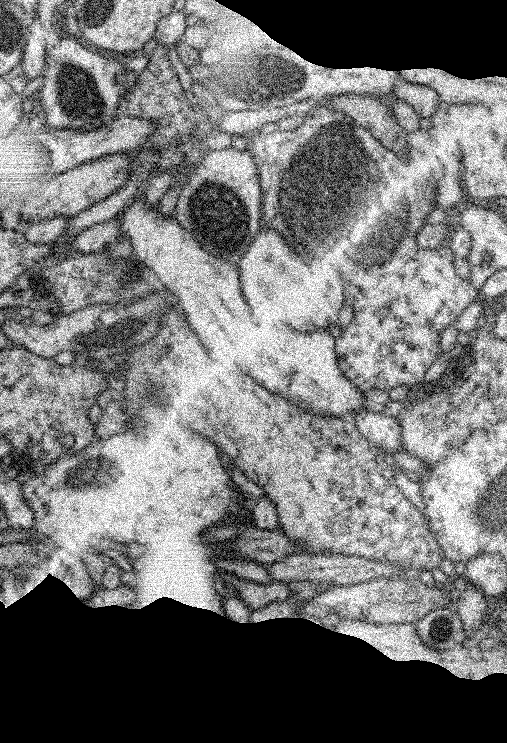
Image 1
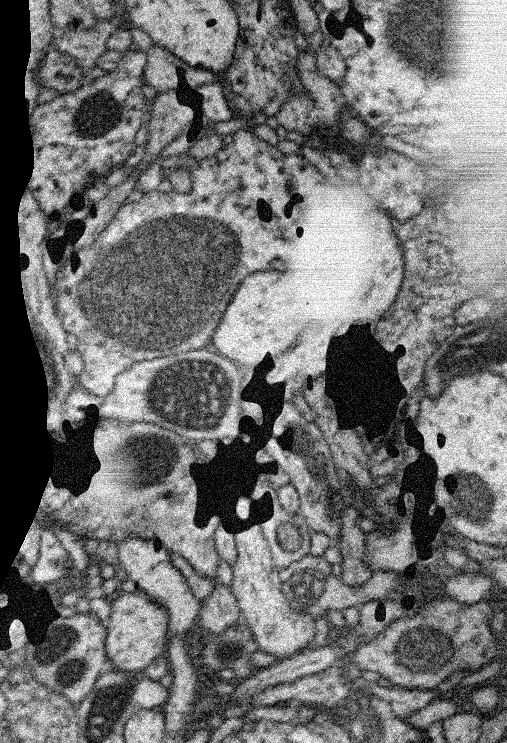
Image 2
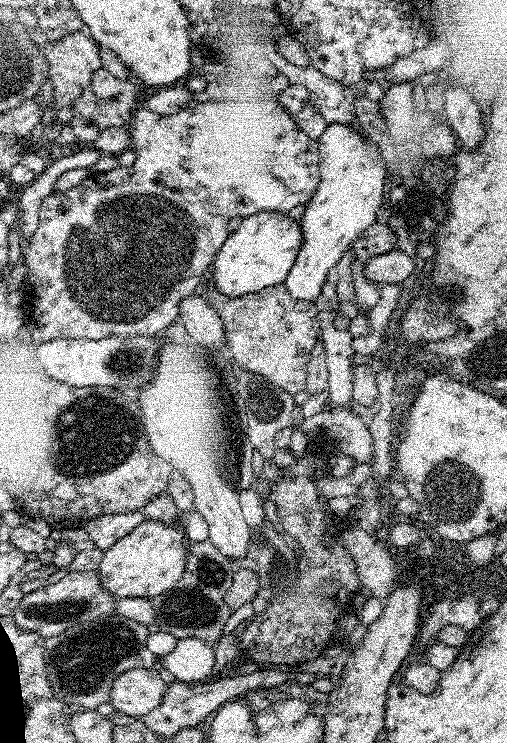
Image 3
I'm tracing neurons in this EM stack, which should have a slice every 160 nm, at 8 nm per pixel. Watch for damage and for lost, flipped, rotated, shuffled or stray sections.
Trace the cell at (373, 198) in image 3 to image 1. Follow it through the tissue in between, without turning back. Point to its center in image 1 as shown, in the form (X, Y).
(301, 368)

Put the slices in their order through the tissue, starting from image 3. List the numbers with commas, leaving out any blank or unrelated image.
3, 2, 1

